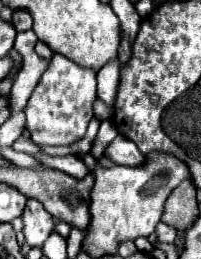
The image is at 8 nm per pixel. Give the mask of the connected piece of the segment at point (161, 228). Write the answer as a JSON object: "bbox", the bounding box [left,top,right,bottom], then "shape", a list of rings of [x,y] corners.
{"bbox":[156,223,176,243],"shape":[[[160,223],[160,225],[156,227],[156,237],[158,237],[160,243],[174,243],[174,235],[176,235],[174,227],[170,227],[170,225],[166,225],[166,223]]]}

